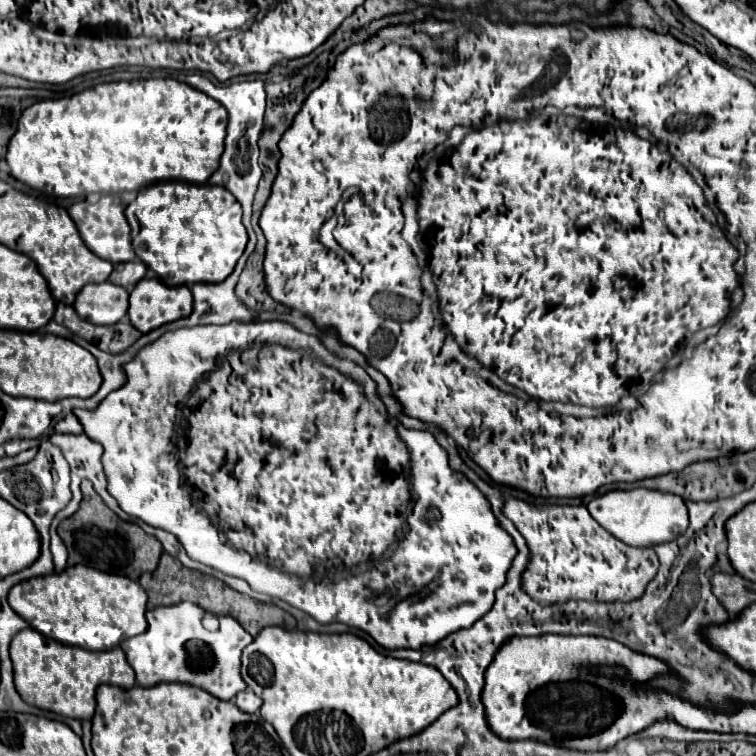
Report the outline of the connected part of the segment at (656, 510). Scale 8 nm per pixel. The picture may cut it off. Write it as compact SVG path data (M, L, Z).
M611 490L599 498L593 498L587 504L587 510L605 530L631 546L651 548L655 544L675 540L675 536L681 536L687 530L687 506L683 498L659 490Z

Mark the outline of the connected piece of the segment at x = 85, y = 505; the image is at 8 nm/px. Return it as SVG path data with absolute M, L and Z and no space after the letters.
M83 480L81 490L83 500L79 510L75 512L75 516L69 516L67 520L63 520L63 524L59 524L59 536L69 550L69 564L95 566L105 572L129 576L131 580L139 580L139 574L155 570L163 554L161 544L153 536L145 534L137 524L117 518L103 504L89 480Z

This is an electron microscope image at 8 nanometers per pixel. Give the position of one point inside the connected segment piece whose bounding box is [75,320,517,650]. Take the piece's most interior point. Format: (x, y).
(251, 420)

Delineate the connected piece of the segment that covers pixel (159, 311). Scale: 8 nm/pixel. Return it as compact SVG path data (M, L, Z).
M143 278L129 296L131 324L147 334L163 324L189 316L193 310L193 296L187 286L165 286L157 278Z

